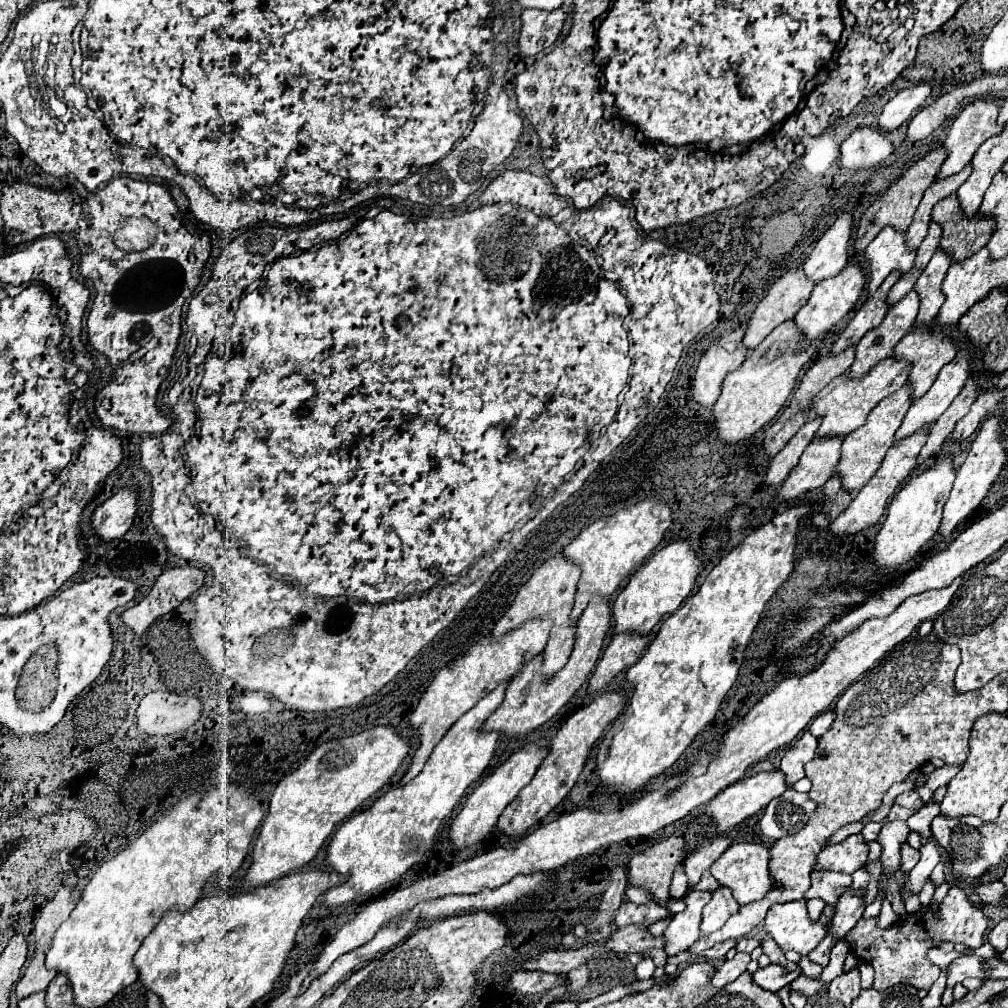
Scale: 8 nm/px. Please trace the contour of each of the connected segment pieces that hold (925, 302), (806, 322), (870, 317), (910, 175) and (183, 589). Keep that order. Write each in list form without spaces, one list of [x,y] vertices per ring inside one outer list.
[[[938,249],[934,253],[934,257],[930,259],[930,263],[926,265],[926,269],[922,271],[920,279],[916,281],[916,293],[920,295],[920,313],[916,323],[930,323],[936,313],[940,311],[942,303],[944,303],[944,293],[940,289],[944,275],[948,271],[948,267],[952,265],[952,255]]]
[[[848,263],[836,277],[820,281],[816,285],[816,289],[812,291],[812,297],[808,299],[808,303],[794,317],[794,321],[802,329],[804,337],[808,337],[810,341],[816,341],[828,329],[832,329],[846,313],[850,313],[862,295],[864,283],[866,283],[866,273],[858,263]]]
[[[890,273],[884,283],[878,287],[878,291],[866,299],[866,303],[856,311],[854,319],[848,323],[848,327],[844,329],[844,333],[838,337],[838,341],[834,343],[832,353],[840,353],[850,345],[856,345],[870,329],[878,327],[882,323],[882,319],[886,317],[890,305],[886,303],[888,291],[892,289],[892,285],[900,279],[900,273]]]
[[[938,147],[936,151],[932,151],[932,153],[928,153],[926,157],[922,157],[922,159],[920,159],[918,163],[914,163],[894,185],[890,185],[888,191],[886,191],[880,199],[876,199],[876,201],[864,211],[864,215],[862,215],[862,219],[860,219],[860,227],[858,227],[858,231],[856,231],[856,241],[854,241],[856,251],[864,251],[864,249],[870,245],[870,241],[872,241],[884,227],[896,227],[898,231],[906,231],[906,229],[908,229],[908,225],[912,223],[914,211],[918,209],[918,203],[920,203],[920,199],[922,199],[922,195],[924,195],[924,191],[926,191],[926,189],[930,187],[930,183],[936,179],[936,175],[938,175],[942,163],[946,161],[946,155],[948,155],[948,151],[946,151],[944,147]]]
[[[174,567],[164,571],[156,579],[150,595],[122,613],[122,621],[136,635],[142,635],[158,617],[170,613],[196,593],[204,585],[204,577],[206,573],[198,567]]]

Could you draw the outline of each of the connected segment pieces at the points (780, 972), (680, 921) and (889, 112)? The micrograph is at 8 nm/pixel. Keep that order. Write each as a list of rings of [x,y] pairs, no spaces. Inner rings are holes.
[[[772,963],[772,965],[764,967],[764,969],[758,969],[758,971],[752,975],[752,979],[754,979],[754,983],[758,983],[762,989],[768,989],[768,991],[772,991],[772,993],[778,993],[782,987],[790,985],[798,975],[800,975],[798,971],[786,971],[782,965]]]
[[[688,891],[684,897],[686,909],[672,917],[670,925],[664,931],[666,937],[666,953],[676,955],[680,951],[686,951],[692,943],[700,937],[700,919],[702,919],[702,907],[710,901],[710,891]]]
[[[924,81],[898,91],[884,105],[884,111],[880,115],[880,127],[884,131],[898,129],[902,123],[906,123],[912,117],[912,113],[916,109],[920,109],[920,105],[926,101],[926,97],[930,95],[930,91],[932,91],[930,83],[924,83]]]

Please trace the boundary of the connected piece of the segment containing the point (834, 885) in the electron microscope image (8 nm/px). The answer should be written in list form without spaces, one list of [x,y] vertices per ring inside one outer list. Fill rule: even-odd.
[[[814,871],[812,873],[812,887],[804,893],[806,899],[820,897],[828,905],[834,905],[840,899],[840,889],[852,883],[852,875],[832,873],[832,871]]]

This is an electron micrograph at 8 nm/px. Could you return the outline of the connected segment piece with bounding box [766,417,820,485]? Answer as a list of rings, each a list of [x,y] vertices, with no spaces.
[[[820,417],[808,421],[794,437],[792,441],[778,453],[774,455],[768,473],[766,473],[766,485],[780,485],[788,473],[798,465],[800,461],[800,453],[804,453],[804,449],[810,445],[810,441],[816,437],[816,431],[820,427]]]

